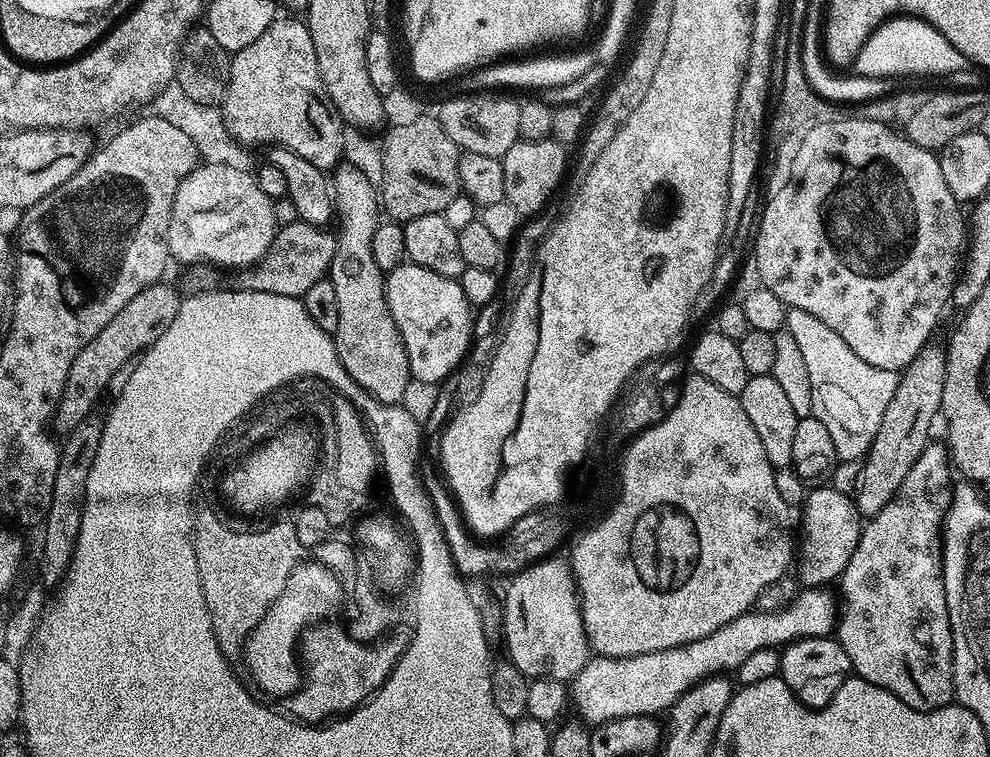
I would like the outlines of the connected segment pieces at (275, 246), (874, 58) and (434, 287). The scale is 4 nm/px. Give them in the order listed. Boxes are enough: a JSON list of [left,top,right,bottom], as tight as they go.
[[251,219,336,298],[854,16,968,80],[386,262,474,385]]

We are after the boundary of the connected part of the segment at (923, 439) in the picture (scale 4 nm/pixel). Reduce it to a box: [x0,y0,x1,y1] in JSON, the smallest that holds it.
[854,346,948,518]

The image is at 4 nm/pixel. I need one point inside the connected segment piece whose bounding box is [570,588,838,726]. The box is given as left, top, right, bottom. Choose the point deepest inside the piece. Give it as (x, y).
(607, 689)

